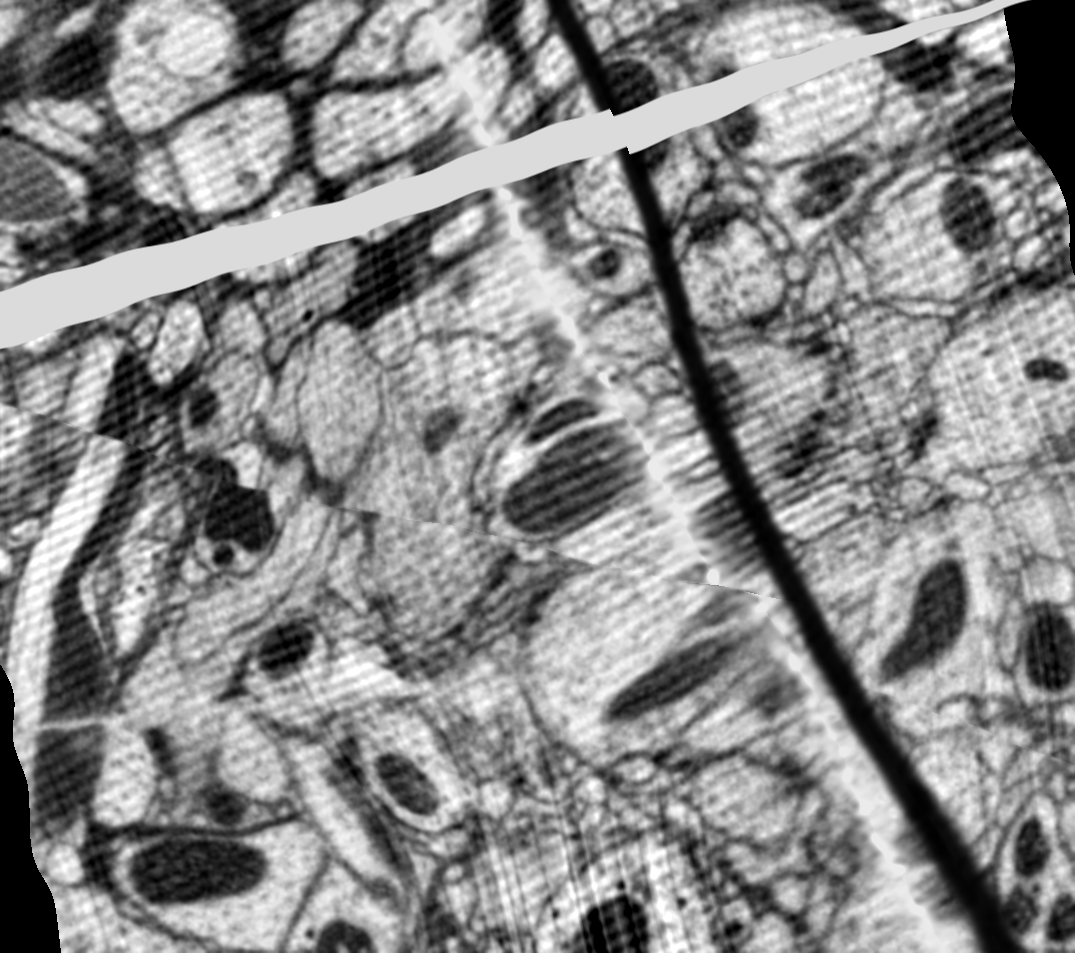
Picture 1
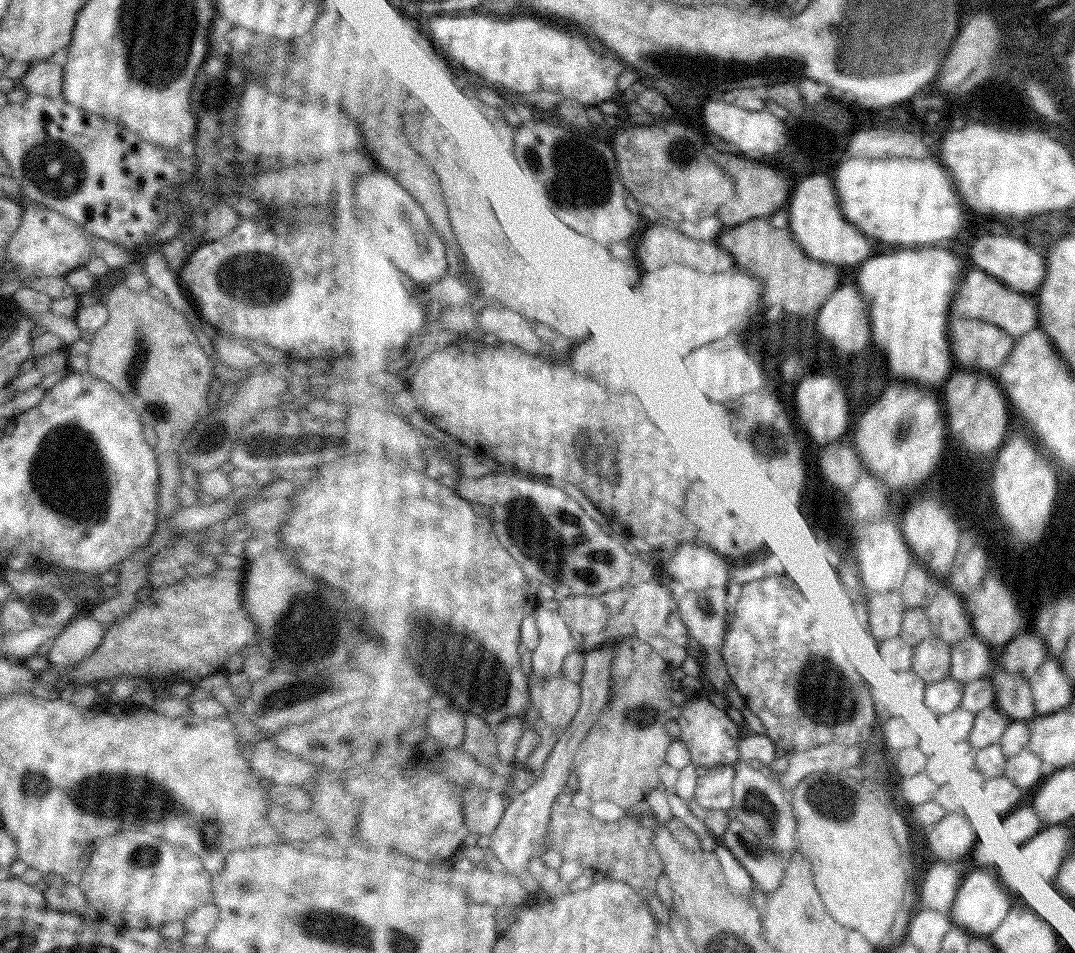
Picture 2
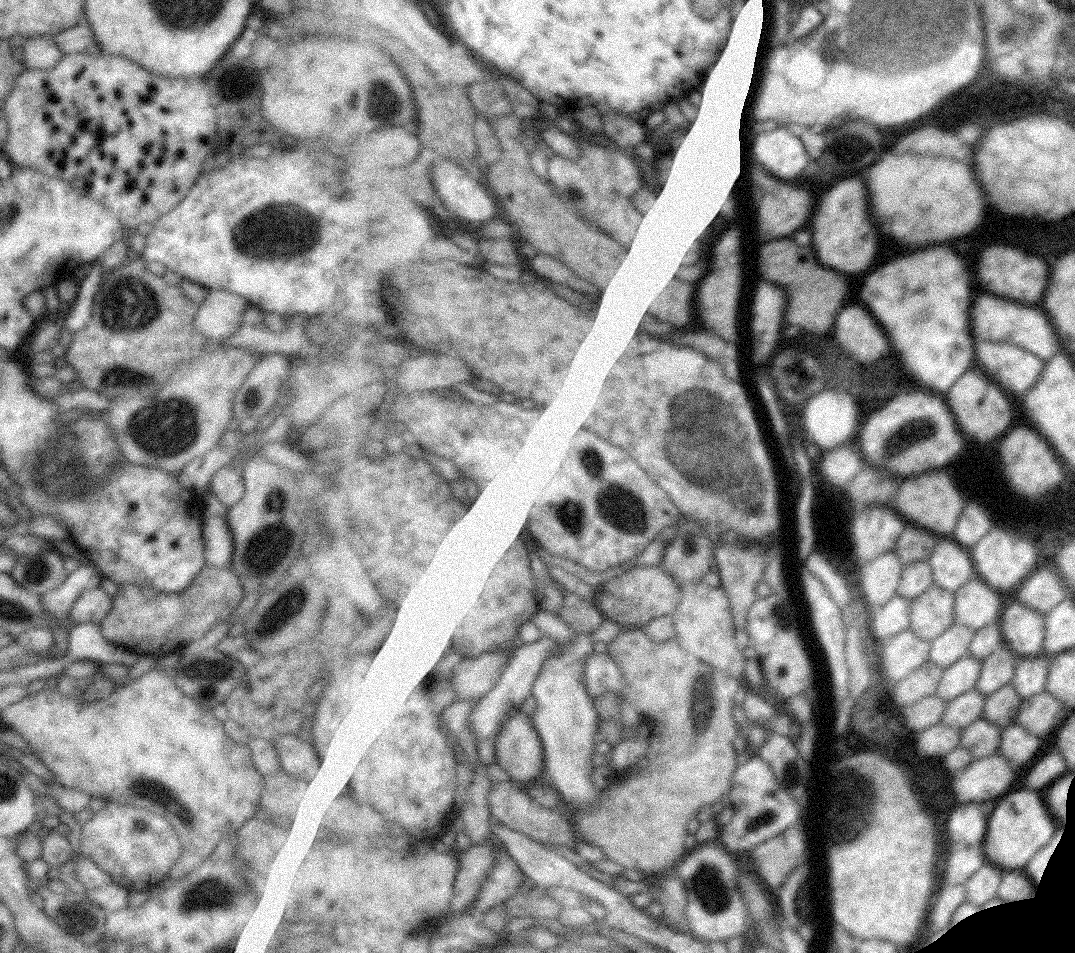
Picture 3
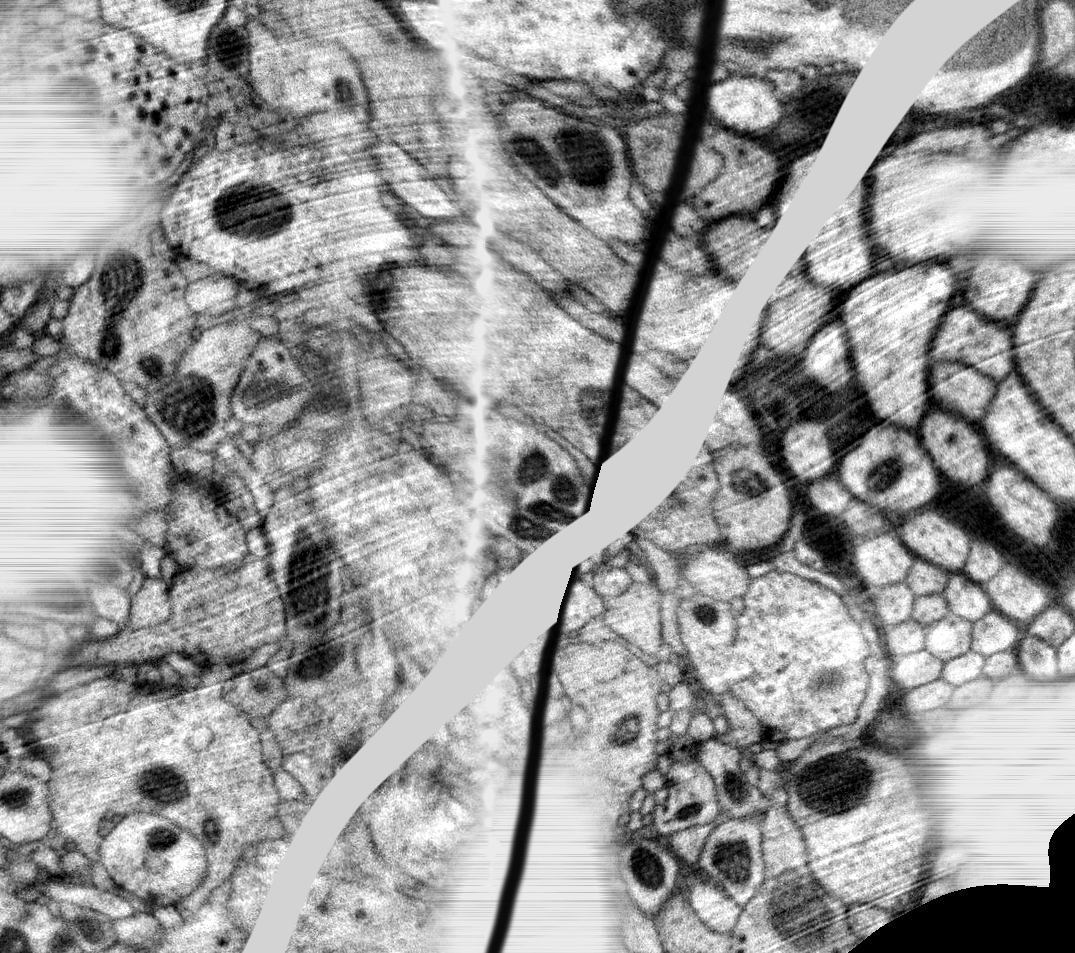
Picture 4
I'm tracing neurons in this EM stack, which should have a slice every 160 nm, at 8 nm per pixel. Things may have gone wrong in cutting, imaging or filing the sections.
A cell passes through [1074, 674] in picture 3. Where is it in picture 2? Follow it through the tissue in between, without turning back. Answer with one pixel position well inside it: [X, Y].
[1062, 739]

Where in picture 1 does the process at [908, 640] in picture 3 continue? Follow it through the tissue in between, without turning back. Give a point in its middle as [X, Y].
[598, 34]

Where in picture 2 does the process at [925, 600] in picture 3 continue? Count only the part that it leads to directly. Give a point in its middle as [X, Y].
[934, 661]

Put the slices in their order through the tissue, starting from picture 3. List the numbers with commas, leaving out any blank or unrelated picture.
3, 4, 2, 1

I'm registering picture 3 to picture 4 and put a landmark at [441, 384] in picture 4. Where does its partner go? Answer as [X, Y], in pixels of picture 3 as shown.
[450, 372]

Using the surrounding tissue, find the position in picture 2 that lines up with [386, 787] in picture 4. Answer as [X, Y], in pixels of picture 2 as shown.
[378, 764]

